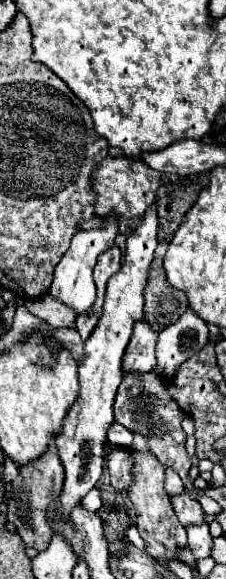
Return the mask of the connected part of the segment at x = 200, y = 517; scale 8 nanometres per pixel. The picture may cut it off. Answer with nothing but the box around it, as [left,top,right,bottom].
[171,492,205,526]

